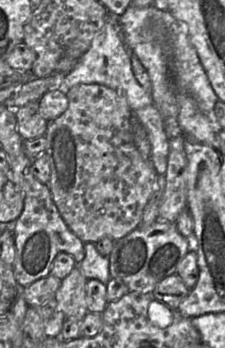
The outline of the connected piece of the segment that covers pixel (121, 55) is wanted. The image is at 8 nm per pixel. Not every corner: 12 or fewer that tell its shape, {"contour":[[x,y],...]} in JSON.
{"contour":[[108,21],[58,91],[99,84],[133,114],[153,105],[134,76],[129,50]]}

